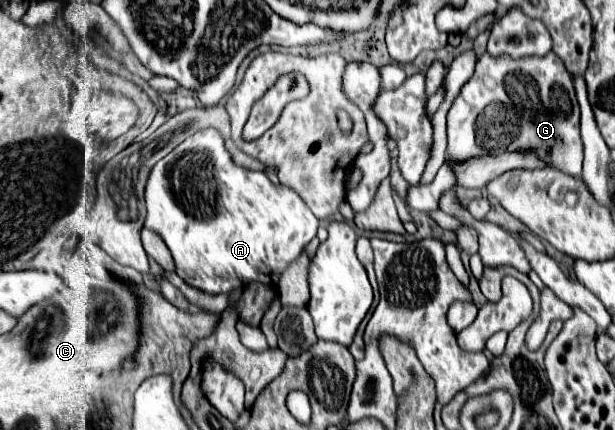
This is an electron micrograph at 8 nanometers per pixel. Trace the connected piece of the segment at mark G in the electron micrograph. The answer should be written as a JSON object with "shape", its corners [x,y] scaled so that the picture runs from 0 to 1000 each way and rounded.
{"shape":[[[902,121],[886,130],[850,130],[841,140],[828,126],[782,126],[772,172],[750,205],[727,260],[724,377],[698,433],[665,437],[665,479],[685,493],[711,488],[717,451],[743,433],[737,381],[837,349],[860,349],[925,409],[945,405],[948,335],[941,316],[941,242],[928,172]]]}

